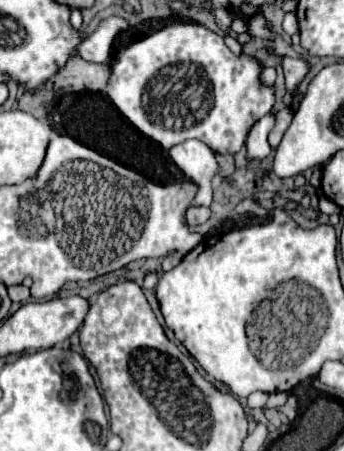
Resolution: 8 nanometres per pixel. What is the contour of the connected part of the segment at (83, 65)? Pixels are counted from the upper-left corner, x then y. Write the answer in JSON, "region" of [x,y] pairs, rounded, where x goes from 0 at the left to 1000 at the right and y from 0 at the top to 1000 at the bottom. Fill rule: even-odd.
{"region":[[[206,126],[160,171],[148,171],[131,193],[160,211],[224,206],[224,202],[299,202],[323,171],[323,149],[294,140],[259,140],[235,126]]]}

